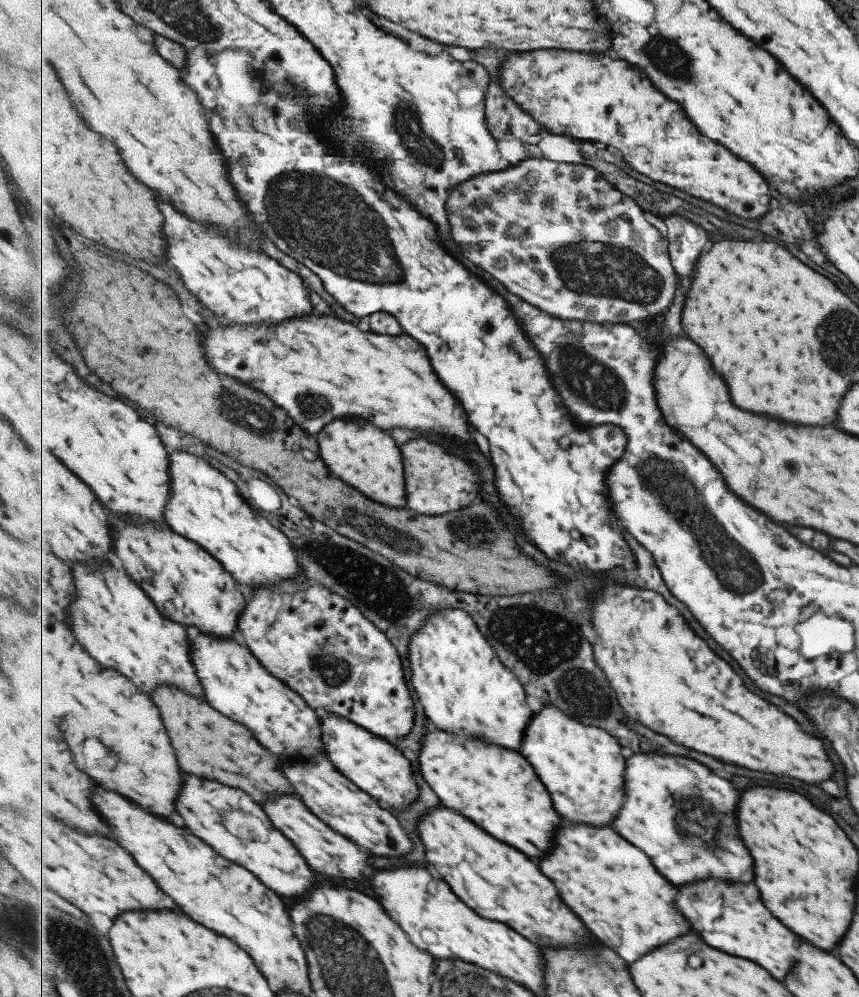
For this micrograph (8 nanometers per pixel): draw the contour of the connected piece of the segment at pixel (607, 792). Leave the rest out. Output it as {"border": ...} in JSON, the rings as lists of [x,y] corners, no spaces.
{"border":[[[547,703],[531,717],[521,743],[521,752],[531,760],[539,778],[555,800],[555,810],[579,822],[611,826],[627,798],[625,756],[619,740],[607,729],[589,726]]]}

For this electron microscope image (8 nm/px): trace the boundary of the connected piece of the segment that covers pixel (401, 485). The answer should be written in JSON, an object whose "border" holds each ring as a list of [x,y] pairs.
{"border":[[[339,417],[333,419],[318,433],[318,441],[327,466],[351,486],[361,490],[367,497],[392,507],[407,507],[406,465],[401,446],[391,433],[385,434],[379,425],[367,419]]]}

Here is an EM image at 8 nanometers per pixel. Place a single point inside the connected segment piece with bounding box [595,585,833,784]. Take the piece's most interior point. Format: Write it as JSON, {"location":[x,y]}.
{"location":[667,677]}

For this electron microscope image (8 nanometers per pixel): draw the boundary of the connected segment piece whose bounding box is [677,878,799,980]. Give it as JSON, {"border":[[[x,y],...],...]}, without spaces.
{"border":[[[711,878],[677,888],[679,910],[683,916],[687,916],[687,920],[691,920],[691,926],[707,940],[707,944],[723,948],[723,952],[731,952],[733,956],[755,960],[757,964],[763,964],[763,968],[767,968],[773,976],[779,976],[779,980],[787,976],[799,950],[799,936],[771,914],[753,882],[721,882]]]}

